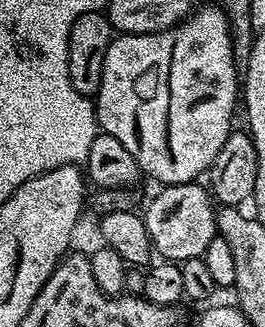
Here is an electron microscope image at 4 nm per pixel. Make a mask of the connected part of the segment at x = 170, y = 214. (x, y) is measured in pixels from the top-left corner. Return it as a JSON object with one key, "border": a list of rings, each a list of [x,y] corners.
{"border":[[[201,183],[167,184],[159,187],[158,193],[150,200],[144,211],[146,234],[150,237],[150,246],[158,252],[163,261],[181,262],[188,258],[202,256],[208,250],[208,242],[218,235],[216,204],[211,193]]]}

